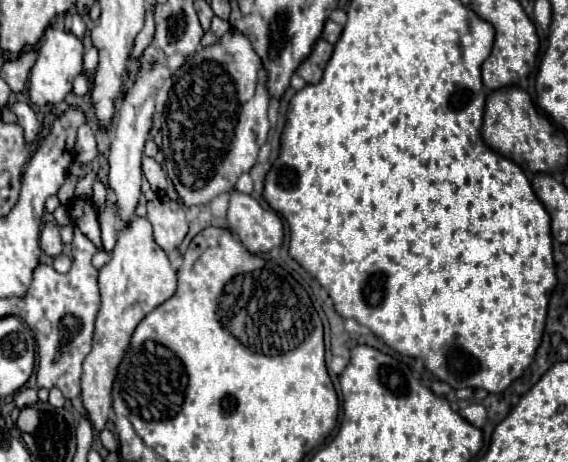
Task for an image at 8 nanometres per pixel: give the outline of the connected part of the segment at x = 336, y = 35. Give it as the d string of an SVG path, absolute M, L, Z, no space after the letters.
M328 19L326 25L324 25L324 31L322 31L322 39L330 41L334 45L340 39L340 33L342 33L342 27L338 23L334 23L334 21Z

